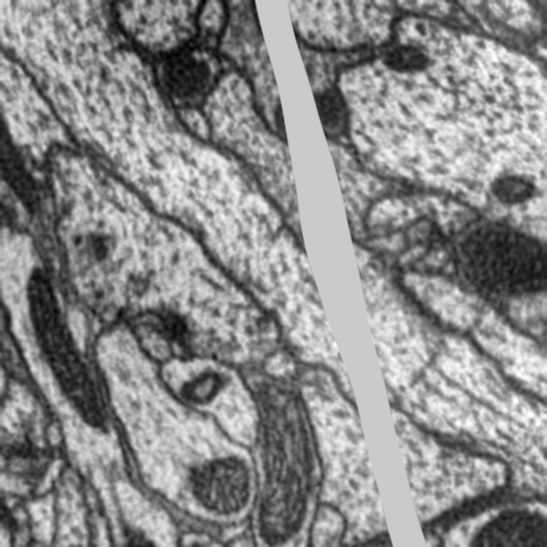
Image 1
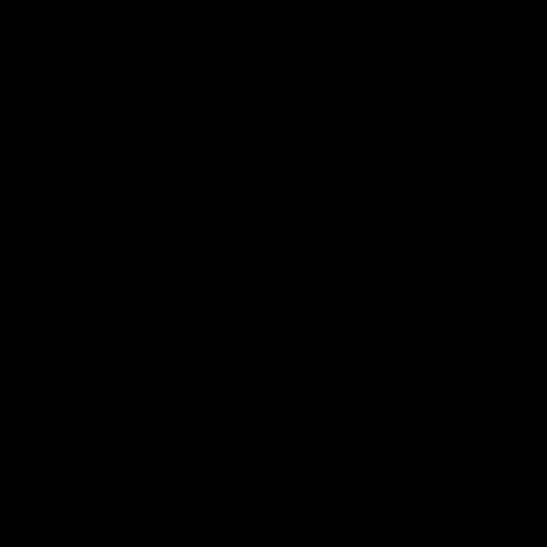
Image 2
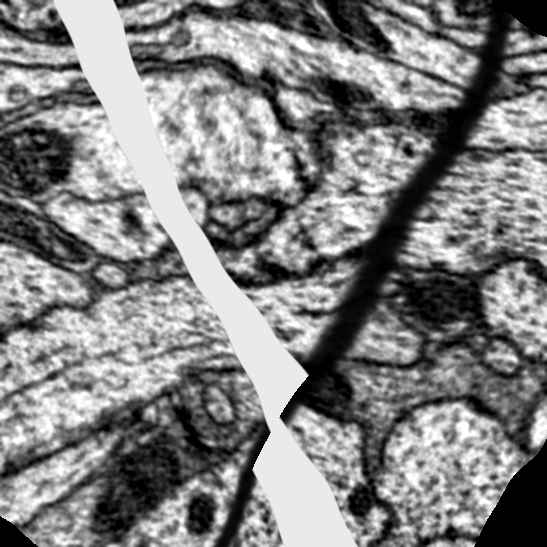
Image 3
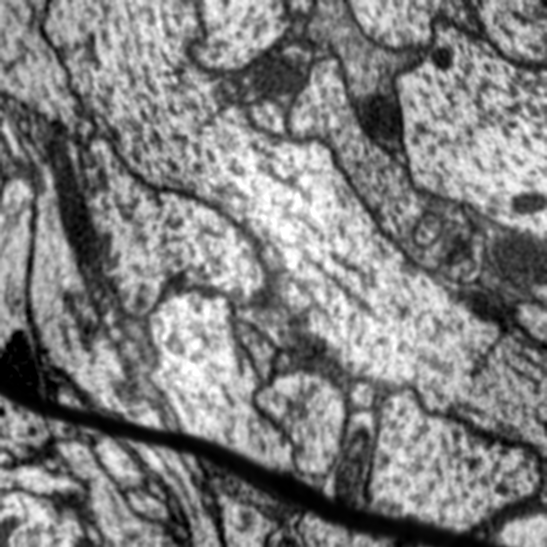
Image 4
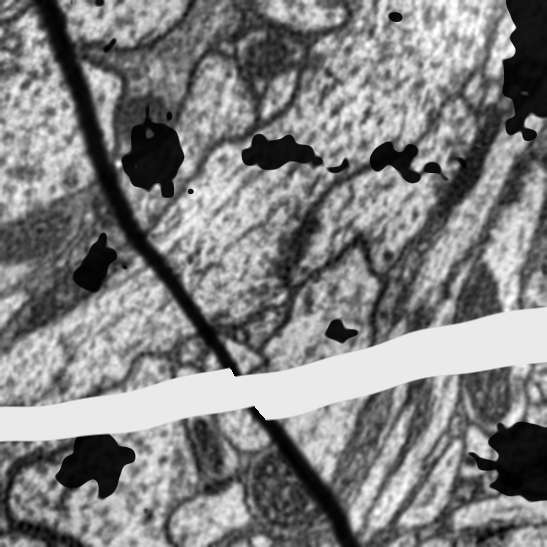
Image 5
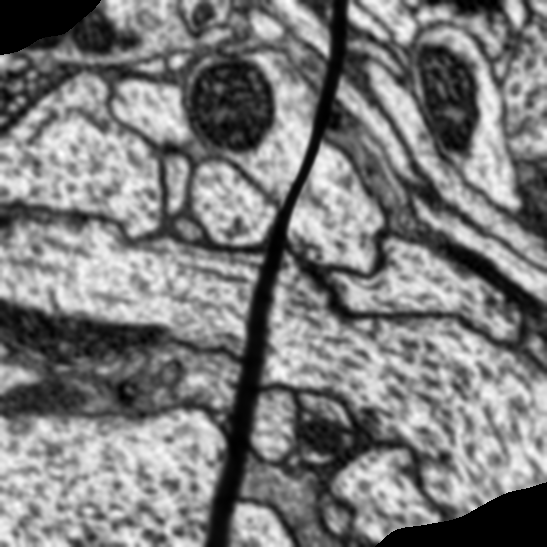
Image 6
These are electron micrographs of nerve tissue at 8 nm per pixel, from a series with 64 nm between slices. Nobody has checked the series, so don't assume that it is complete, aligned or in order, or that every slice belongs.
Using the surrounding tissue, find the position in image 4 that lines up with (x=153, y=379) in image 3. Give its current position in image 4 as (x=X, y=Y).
(x=439, y=293)

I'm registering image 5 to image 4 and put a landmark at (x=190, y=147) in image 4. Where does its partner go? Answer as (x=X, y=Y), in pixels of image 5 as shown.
(x=358, y=111)

